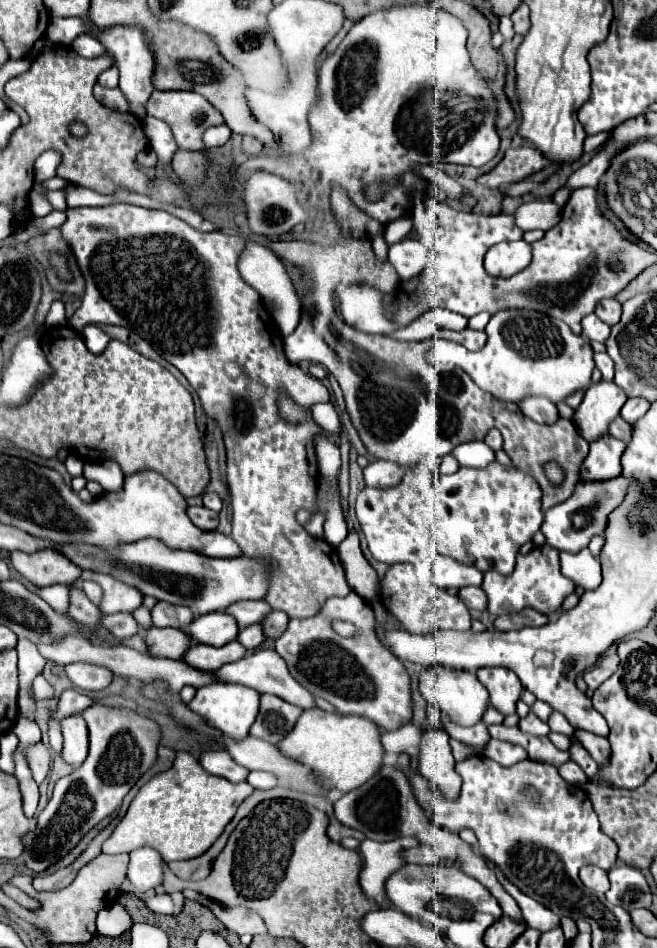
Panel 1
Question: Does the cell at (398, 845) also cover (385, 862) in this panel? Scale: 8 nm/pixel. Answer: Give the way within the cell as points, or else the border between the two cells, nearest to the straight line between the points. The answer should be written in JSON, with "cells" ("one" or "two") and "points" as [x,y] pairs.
{"cells":"one","points":[[387,851]]}

